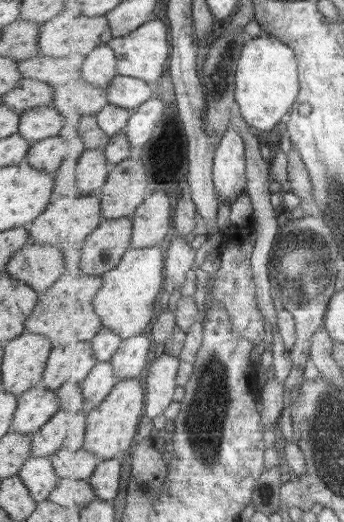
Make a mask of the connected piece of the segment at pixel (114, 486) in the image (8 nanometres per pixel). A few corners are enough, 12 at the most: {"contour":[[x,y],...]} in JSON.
{"contour":[[112,458],[89,481],[103,500],[118,498],[124,464]]}

